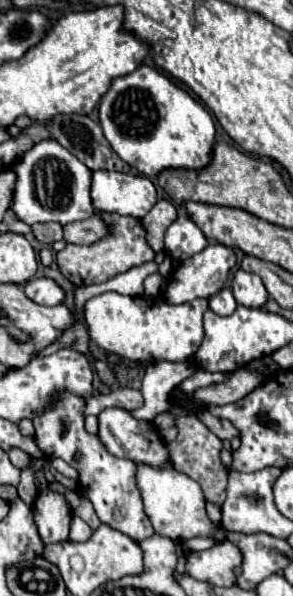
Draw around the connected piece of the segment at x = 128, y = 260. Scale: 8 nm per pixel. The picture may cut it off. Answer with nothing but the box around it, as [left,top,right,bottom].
[57,212,155,286]

